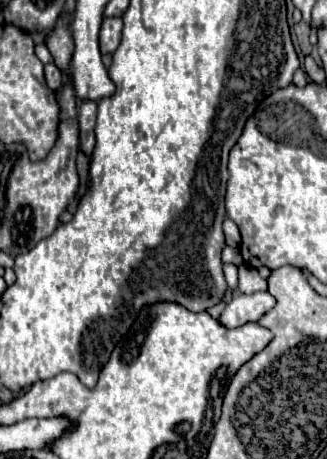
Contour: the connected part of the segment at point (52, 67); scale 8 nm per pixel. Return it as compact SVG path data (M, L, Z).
M46 64L44 66L44 72L46 72L46 82L52 90L58 90L62 86L62 72L56 64Z

